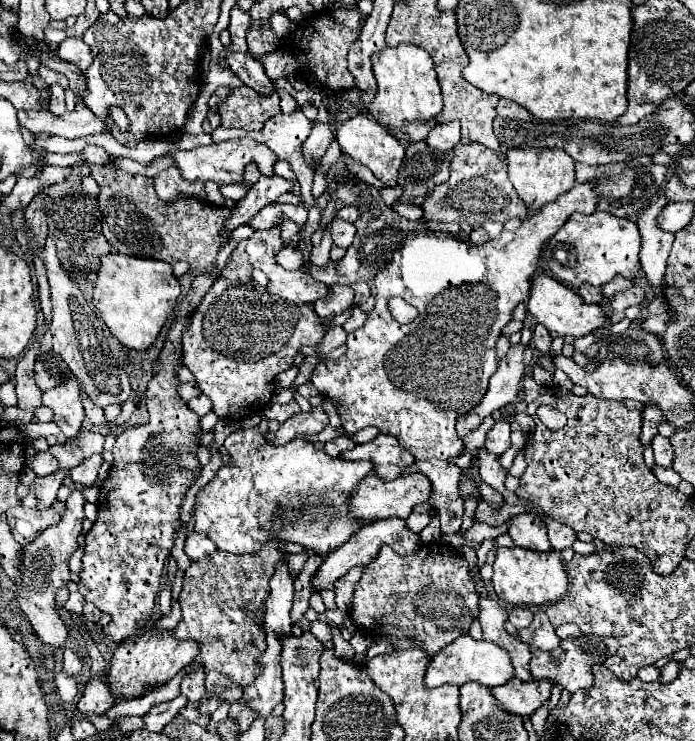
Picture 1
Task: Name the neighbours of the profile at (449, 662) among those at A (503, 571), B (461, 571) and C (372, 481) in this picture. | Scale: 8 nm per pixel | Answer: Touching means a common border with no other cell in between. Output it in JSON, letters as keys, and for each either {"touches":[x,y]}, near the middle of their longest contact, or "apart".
{"A":"apart","B":{"touches":[449,643]},"C":"apart"}

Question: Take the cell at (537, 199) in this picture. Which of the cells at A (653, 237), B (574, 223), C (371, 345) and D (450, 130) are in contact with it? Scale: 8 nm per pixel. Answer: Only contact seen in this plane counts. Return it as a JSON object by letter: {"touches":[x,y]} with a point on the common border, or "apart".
{"A":"apart","B":"apart","C":{"touches":[554,200]},"D":"apart"}

